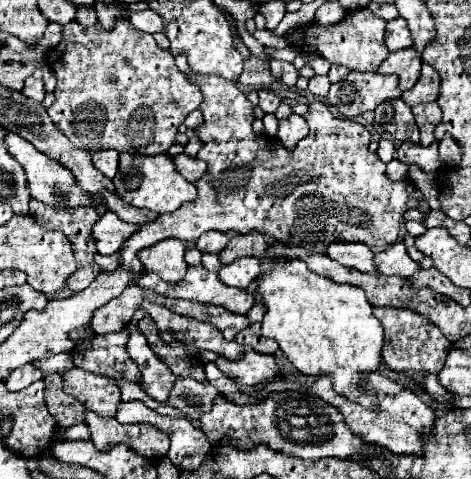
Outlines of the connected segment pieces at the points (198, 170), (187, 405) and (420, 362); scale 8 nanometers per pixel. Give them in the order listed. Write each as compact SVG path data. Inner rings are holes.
M186 154L174 156L172 160L174 160L178 172L180 172L188 182L192 182L192 184L196 184L196 182L206 174L206 170L208 170L206 162L198 160L198 158L190 158L190 156L186 156Z
M176 378L168 404L182 410L190 418L202 418L212 408L212 400L218 390L208 382L198 382L194 378Z
M374 308L374 316L384 326L384 334L386 334L384 362L390 366L390 370L408 376L416 384L422 384L426 374L438 374L444 368L452 344L424 316L400 308Z

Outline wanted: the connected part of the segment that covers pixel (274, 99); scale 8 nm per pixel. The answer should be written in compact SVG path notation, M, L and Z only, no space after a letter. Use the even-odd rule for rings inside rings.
M260 90L258 94L260 94L260 104L258 104L258 106L260 106L266 114L274 114L282 100L280 100L274 92L270 92L270 90Z

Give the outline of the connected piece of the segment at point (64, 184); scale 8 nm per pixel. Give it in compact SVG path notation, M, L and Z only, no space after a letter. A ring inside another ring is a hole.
M6 130L6 148L8 152L18 160L18 164L24 168L26 172L26 180L28 180L28 190L30 190L30 196L44 202L44 204L52 204L56 208L62 208L64 204L70 206L70 208L78 208L78 206L92 206L92 200L88 198L88 194L84 194L78 186L76 186L76 180L74 176L62 166L58 164L56 160L50 160L46 158L42 152L38 152L30 142L26 142L20 134L16 132L10 132Z

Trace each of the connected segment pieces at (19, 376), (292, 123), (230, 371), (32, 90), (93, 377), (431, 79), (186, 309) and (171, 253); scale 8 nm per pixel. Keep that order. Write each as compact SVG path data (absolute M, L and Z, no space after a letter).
M24 364L20 368L16 368L8 378L6 378L6 388L12 390L12 392L18 392L18 390L24 390L26 386L30 386L32 382L36 380L42 380L42 372L34 366L34 364Z
M292 114L290 118L280 120L278 140L282 142L284 148L294 148L306 134L308 134L308 124L306 124L304 116Z
M242 346L242 350L244 350L244 356L240 360L232 360L232 362L226 358L216 360L216 366L224 376L236 380L238 384L254 386L264 380L272 380L276 374L280 374L280 366L274 360L274 356L258 354L248 346Z
M30 76L30 78L26 80L26 84L24 84L22 94L28 96L28 98L32 98L32 100L36 100L36 102L42 102L42 100L44 100L44 94L46 94L46 92L44 92L44 82Z
M72 368L62 374L64 392L80 400L88 410L102 418L116 416L120 404L120 388L112 378L102 374L92 374L80 368Z
M422 64L422 76L414 84L414 88L410 88L408 92L402 92L402 100L408 106L416 106L422 102L434 102L438 98L438 90L440 90L440 78L436 70L428 64Z
M166 298L162 302L162 306L170 308L172 312L178 312L182 316L190 316L190 318L196 318L196 320L202 320L202 322L210 322L214 324L226 340L234 340L234 336L248 328L250 322L246 316L240 316L240 314L232 314L220 306L204 306L200 302L188 302L188 300L170 300Z
M164 240L156 246L140 250L140 262L148 272L158 274L166 282L180 282L188 270L184 260L186 244L180 240Z

